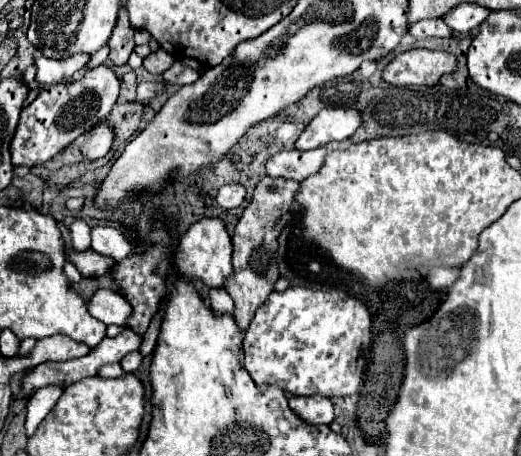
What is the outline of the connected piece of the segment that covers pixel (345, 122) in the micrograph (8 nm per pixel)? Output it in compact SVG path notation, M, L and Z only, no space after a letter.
M324 108L304 128L296 142L296 148L310 150L334 140L346 140L358 130L358 126L360 112L346 108Z

